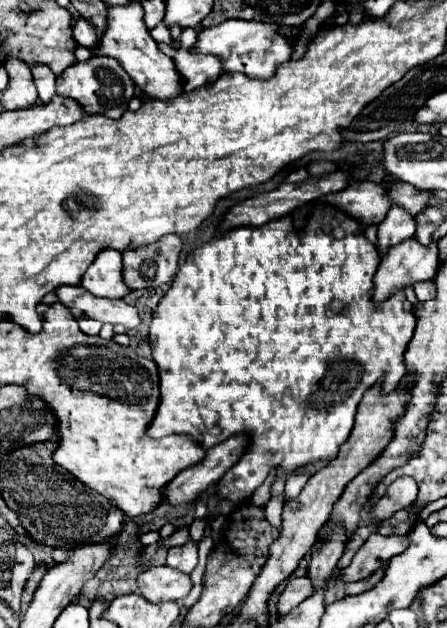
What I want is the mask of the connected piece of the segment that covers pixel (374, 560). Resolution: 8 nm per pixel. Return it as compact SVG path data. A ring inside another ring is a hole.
M371 534L365 542L365 546L357 552L351 566L339 572L339 578L345 582L355 582L371 576L375 570L385 568L387 562L405 552L409 546L409 536L379 536Z

